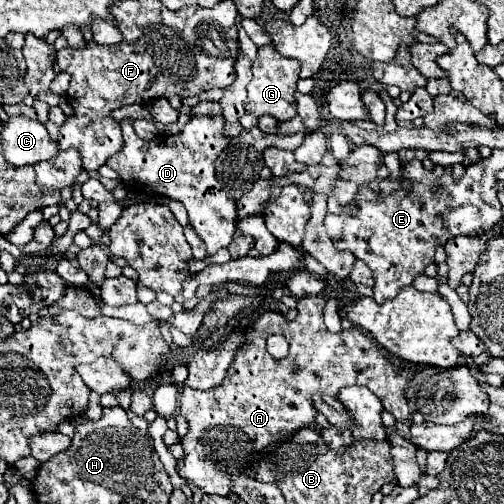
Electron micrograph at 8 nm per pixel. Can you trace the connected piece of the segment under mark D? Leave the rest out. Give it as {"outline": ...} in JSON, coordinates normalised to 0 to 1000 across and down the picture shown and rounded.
{"outline":[[[385,228],[349,272],[313,268],[298,280],[278,276],[270,268],[262,244],[266,244],[266,236],[238,240],[242,268],[246,268],[246,292],[226,312],[218,312],[210,319],[210,327],[222,331],[242,351],[242,363],[250,375],[294,383],[294,387],[321,387],[321,391],[337,391],[337,395],[365,403],[365,411],[373,415],[373,427],[377,427],[377,446],[393,470],[409,482],[413,506],[429,502],[437,490],[452,490],[464,470],[464,458],[468,458],[468,419],[472,415],[468,415],[468,399],[440,375],[440,367],[429,359],[429,347],[425,347],[425,319],[429,319],[433,304],[456,284],[456,272],[448,272],[440,264],[444,232],[440,228]]]}

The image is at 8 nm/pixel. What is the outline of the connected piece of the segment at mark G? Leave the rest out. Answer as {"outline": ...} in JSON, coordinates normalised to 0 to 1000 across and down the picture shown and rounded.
{"outline":[[[540,89],[516,93],[512,113],[500,125],[500,161],[492,165],[492,196],[488,196],[488,220],[516,232],[516,228],[540,228],[552,240],[571,240],[587,228],[587,161],[591,161],[591,121],[560,113]]]}

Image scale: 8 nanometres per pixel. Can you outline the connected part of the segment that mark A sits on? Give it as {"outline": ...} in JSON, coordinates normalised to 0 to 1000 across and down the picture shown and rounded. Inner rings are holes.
{"outline":[[[619,585],[591,593],[591,629],[571,637],[563,625],[548,617],[524,617],[504,637],[496,637],[496,661],[488,661],[488,685],[472,692],[472,708],[464,708],[464,724],[452,732],[448,752],[413,776],[369,772],[353,788],[353,812],[373,835],[373,859],[361,867],[365,907],[353,915],[353,942],[373,958],[389,962],[405,978],[417,982],[456,982],[460,946],[484,942],[500,923],[504,899],[524,895],[532,883],[548,875],[563,875],[583,863],[591,851],[627,843],[627,808],[619,804],[623,780],[647,780],[671,788],[679,768],[690,764],[722,764],[738,772],[738,780],[758,796],[762,812],[782,823],[786,835],[813,831],[813,812],[806,800],[806,760],[810,740],[798,724],[782,720],[742,677],[734,665],[714,657],[710,649],[683,653],[675,661],[655,661],[639,637],[639,613],[647,593],[639,585]],[[536,665],[560,665],[575,681],[575,700],[567,712],[548,716],[528,696],[528,673]]]}

